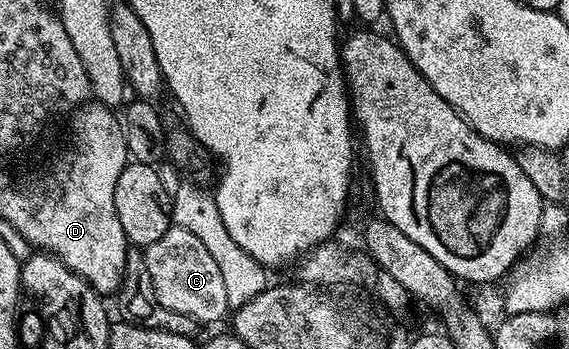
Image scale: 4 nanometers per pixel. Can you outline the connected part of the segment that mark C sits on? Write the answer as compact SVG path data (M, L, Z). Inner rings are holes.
M175 225L168 227L154 245L143 248L146 270L150 273L150 281L154 284L154 293L158 293L158 301L166 305L166 309L174 309L174 313L186 313L197 325L216 323L230 308L226 301L226 288L222 282L222 273L218 269L218 261L210 257L206 245L190 233L190 229L182 229Z

